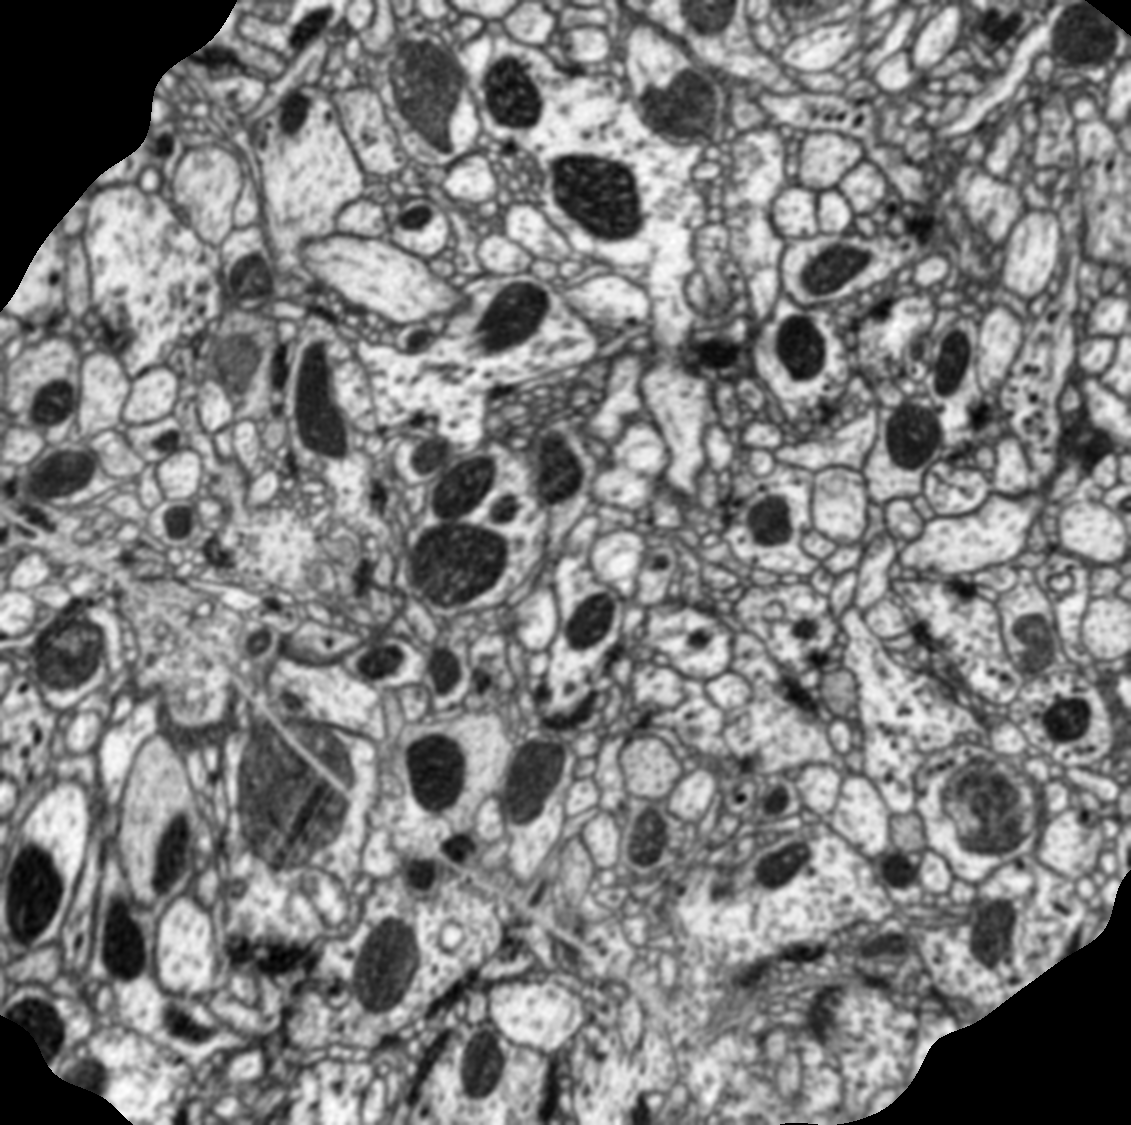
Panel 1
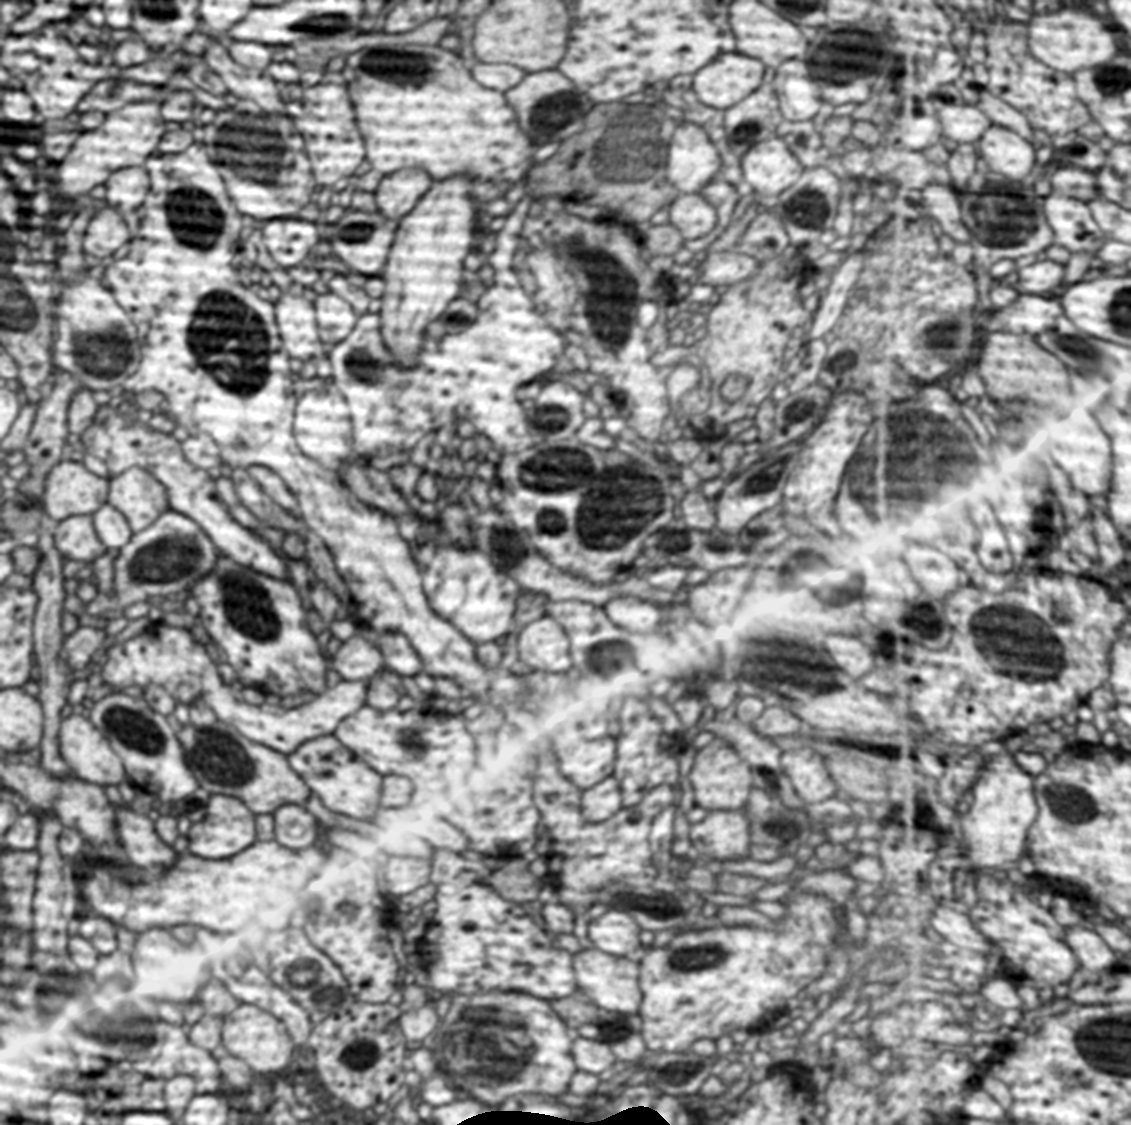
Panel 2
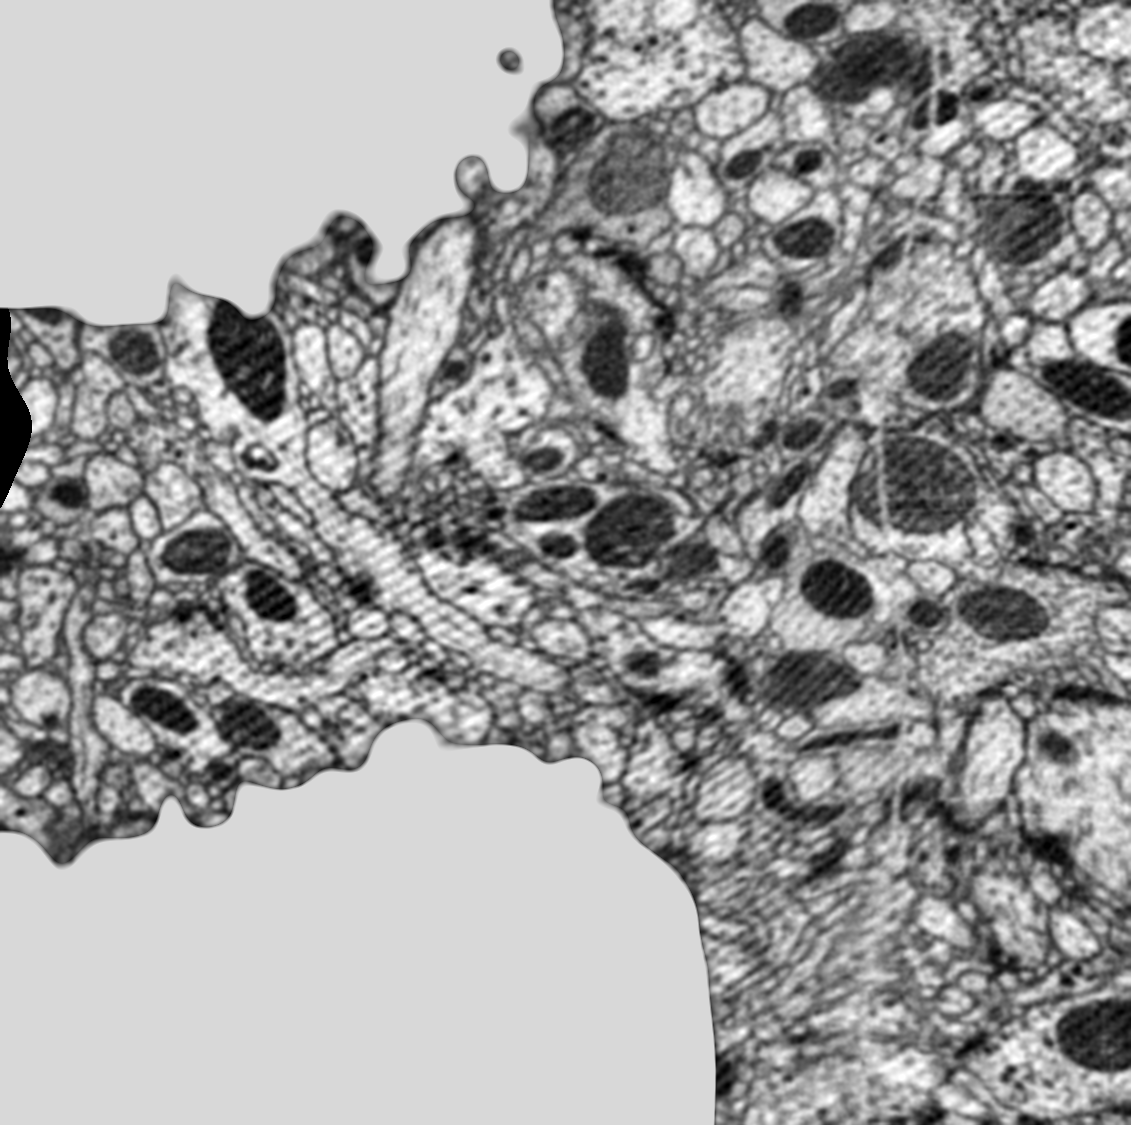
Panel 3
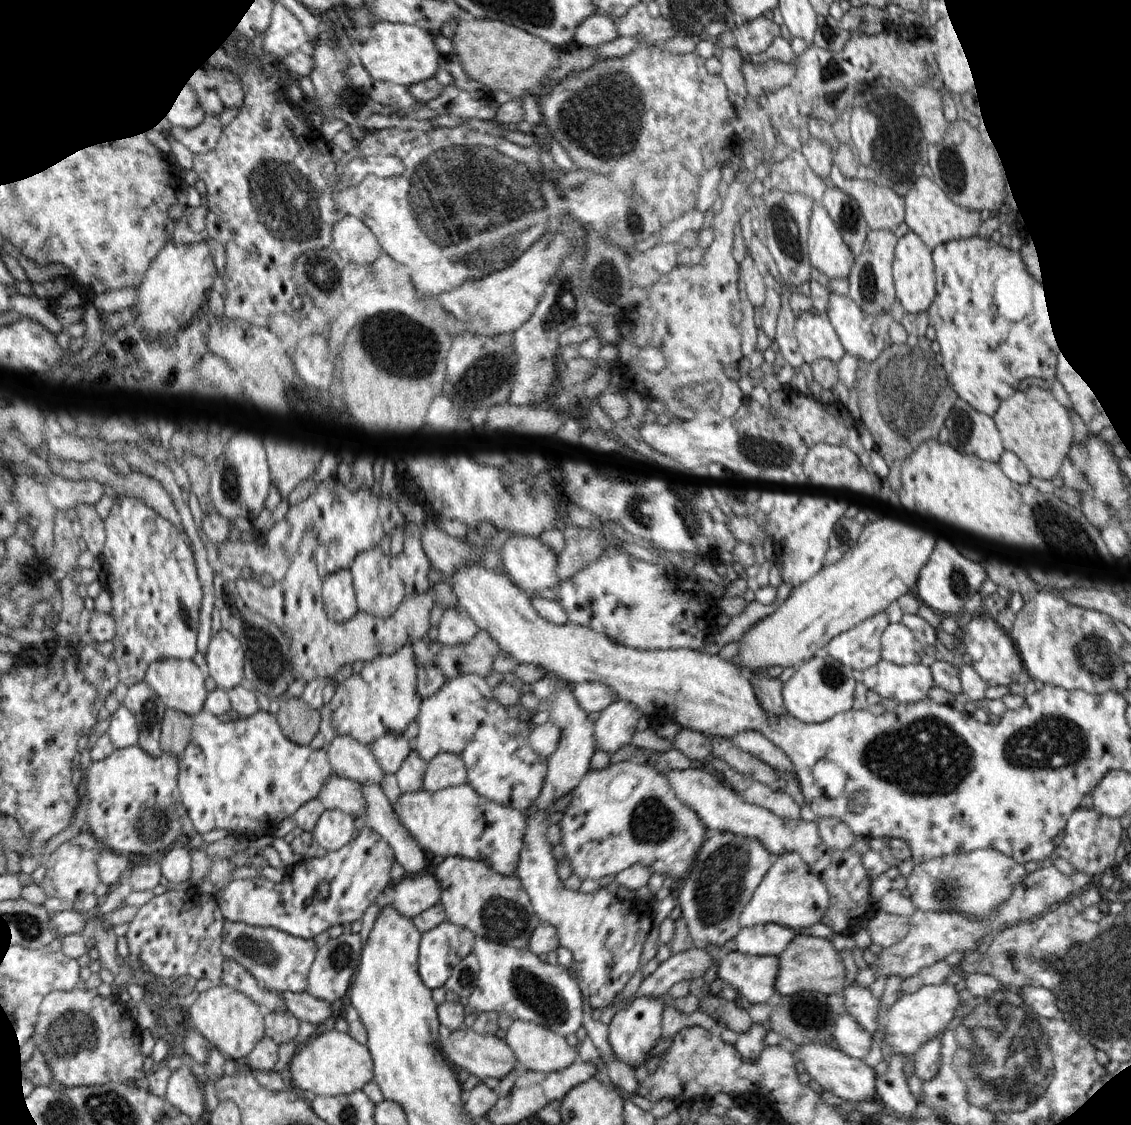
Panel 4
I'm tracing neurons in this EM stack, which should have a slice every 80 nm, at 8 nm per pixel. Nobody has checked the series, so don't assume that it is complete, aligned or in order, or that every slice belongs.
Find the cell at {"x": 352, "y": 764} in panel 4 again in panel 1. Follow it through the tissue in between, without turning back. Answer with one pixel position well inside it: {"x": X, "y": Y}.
{"x": 841, "y": 595}

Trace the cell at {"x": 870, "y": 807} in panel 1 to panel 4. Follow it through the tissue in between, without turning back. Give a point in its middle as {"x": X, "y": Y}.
{"x": 182, "y": 684}

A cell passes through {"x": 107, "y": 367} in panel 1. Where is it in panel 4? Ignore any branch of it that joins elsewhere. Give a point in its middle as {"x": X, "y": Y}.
{"x": 927, "y": 210}

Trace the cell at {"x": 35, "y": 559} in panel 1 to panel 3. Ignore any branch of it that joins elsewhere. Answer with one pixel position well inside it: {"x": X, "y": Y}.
{"x": 1004, "y": 118}

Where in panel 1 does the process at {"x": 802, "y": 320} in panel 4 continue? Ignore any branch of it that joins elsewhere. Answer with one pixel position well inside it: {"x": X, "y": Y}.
{"x": 246, "y": 441}

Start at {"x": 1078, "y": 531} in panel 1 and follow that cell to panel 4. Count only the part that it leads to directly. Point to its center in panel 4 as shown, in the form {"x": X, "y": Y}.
{"x": 331, "y": 1063}

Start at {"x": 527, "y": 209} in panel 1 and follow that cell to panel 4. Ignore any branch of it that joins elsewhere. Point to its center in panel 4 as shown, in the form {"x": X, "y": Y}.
{"x": 911, "y": 682}

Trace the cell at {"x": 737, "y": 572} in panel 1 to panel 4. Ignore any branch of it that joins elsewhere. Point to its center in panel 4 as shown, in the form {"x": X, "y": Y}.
{"x": 477, "y": 655}

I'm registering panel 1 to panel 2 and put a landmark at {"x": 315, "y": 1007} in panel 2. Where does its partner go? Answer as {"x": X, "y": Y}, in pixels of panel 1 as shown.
{"x": 1050, "y": 658}

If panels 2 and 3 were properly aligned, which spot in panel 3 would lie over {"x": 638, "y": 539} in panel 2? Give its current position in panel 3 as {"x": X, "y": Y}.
{"x": 660, "y": 560}

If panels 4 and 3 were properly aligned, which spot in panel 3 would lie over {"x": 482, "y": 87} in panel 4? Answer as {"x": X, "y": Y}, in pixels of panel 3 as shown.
{"x": 1007, "y": 439}

